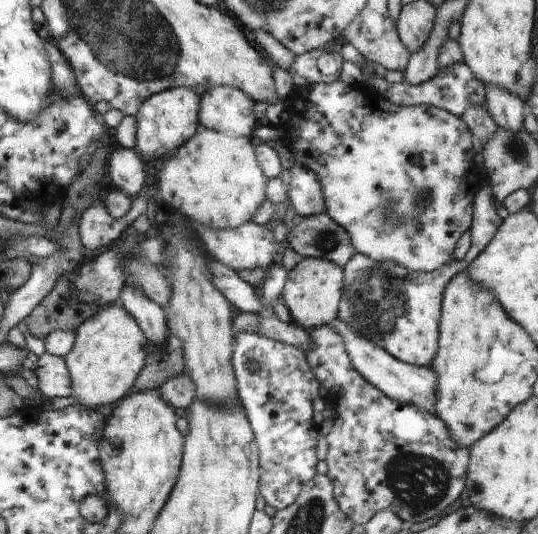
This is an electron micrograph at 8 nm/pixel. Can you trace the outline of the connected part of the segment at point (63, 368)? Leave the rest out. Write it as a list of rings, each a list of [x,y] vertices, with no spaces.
[[[45,352],[38,357],[38,366],[34,371],[38,378],[38,389],[47,398],[73,396],[71,376],[64,357]]]

